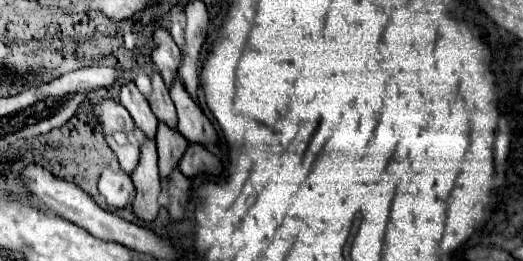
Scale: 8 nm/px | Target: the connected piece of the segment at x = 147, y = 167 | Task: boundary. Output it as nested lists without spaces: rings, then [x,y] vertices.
[[[146,139],[142,145],[140,163],[136,171],[132,173],[132,183],[136,187],[136,197],[132,201],[132,213],[146,223],[154,221],[160,211],[158,195],[162,191],[162,181],[158,175],[156,143],[150,139]]]

